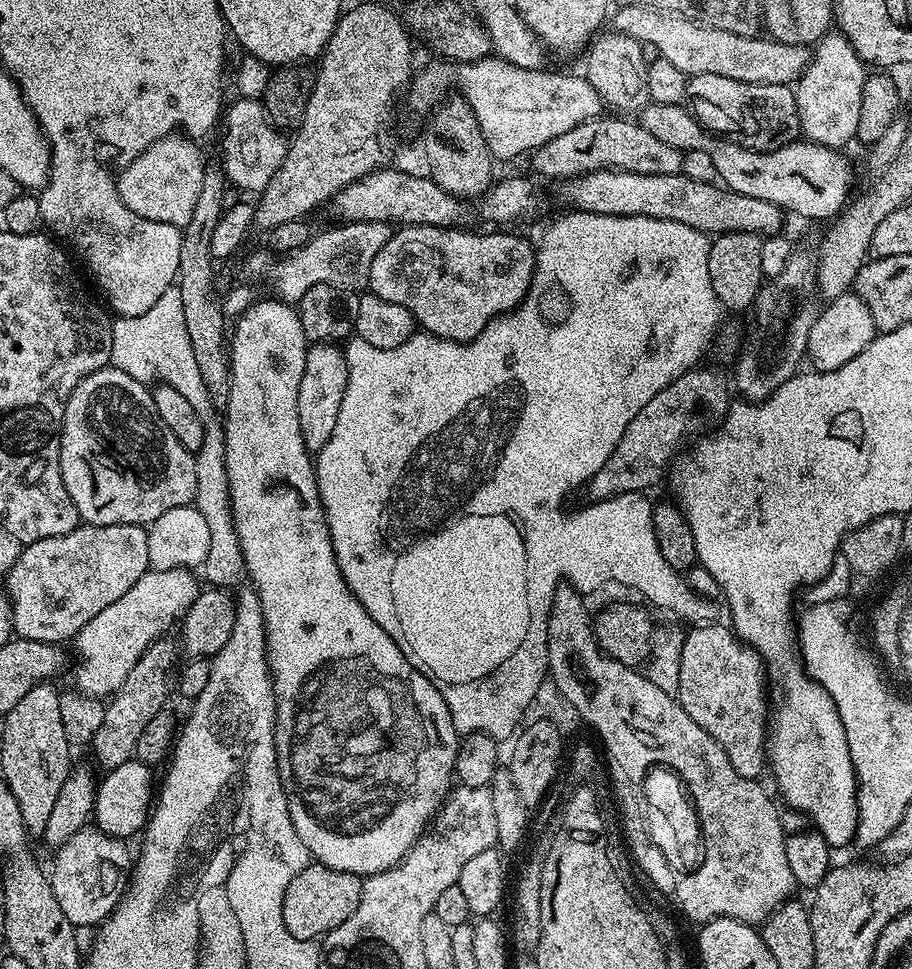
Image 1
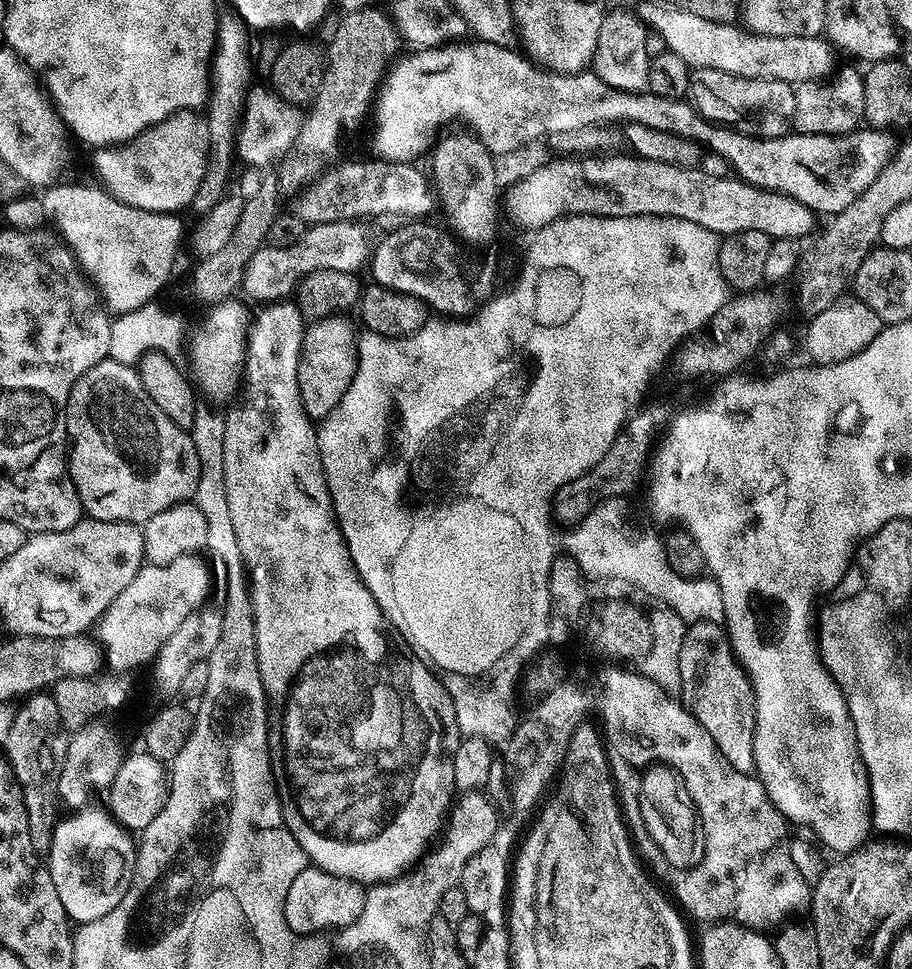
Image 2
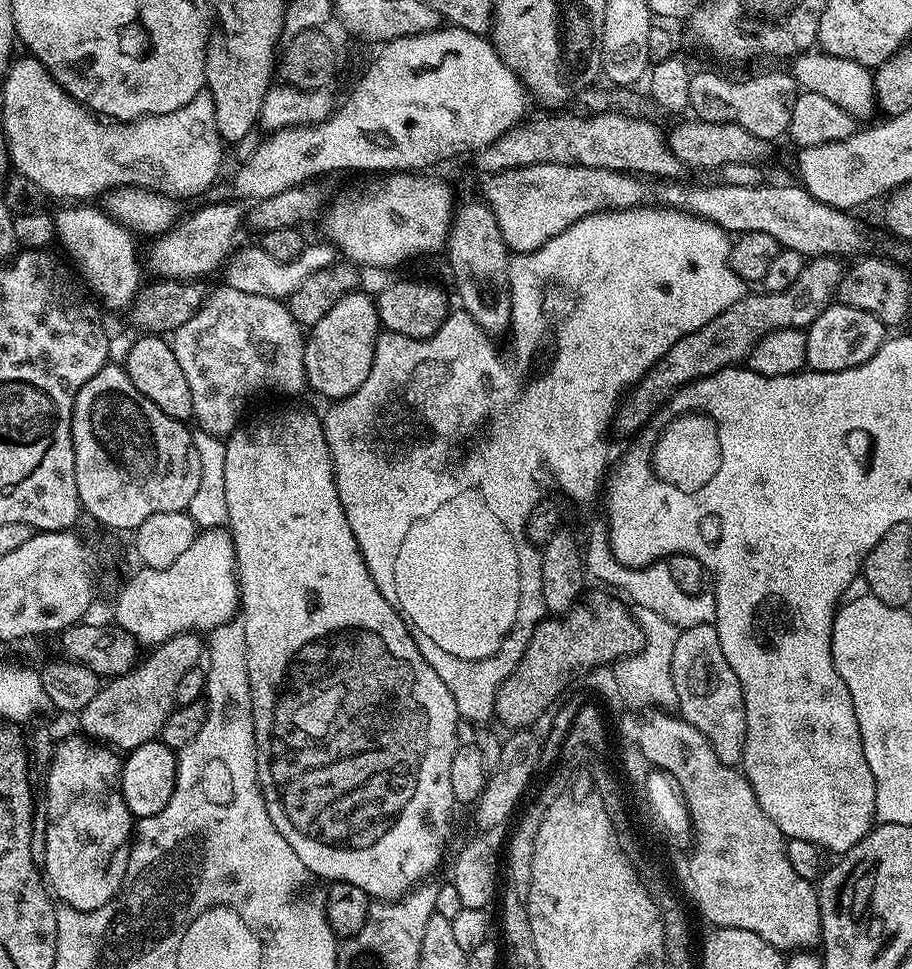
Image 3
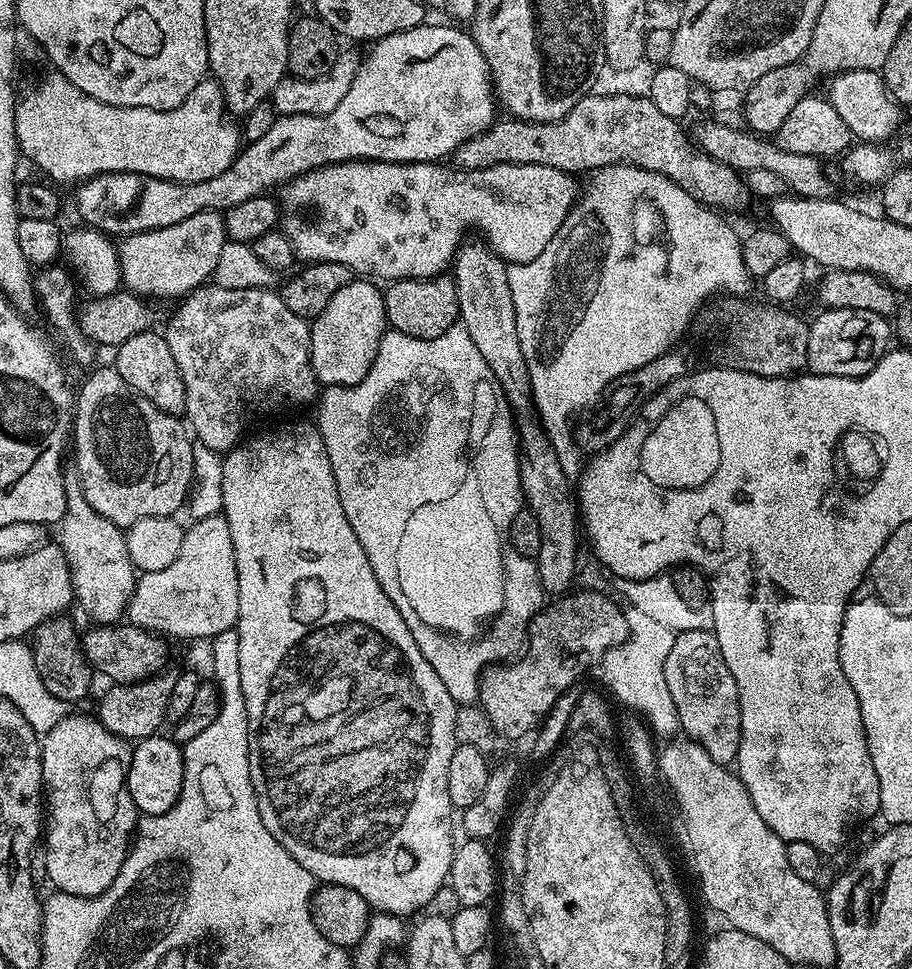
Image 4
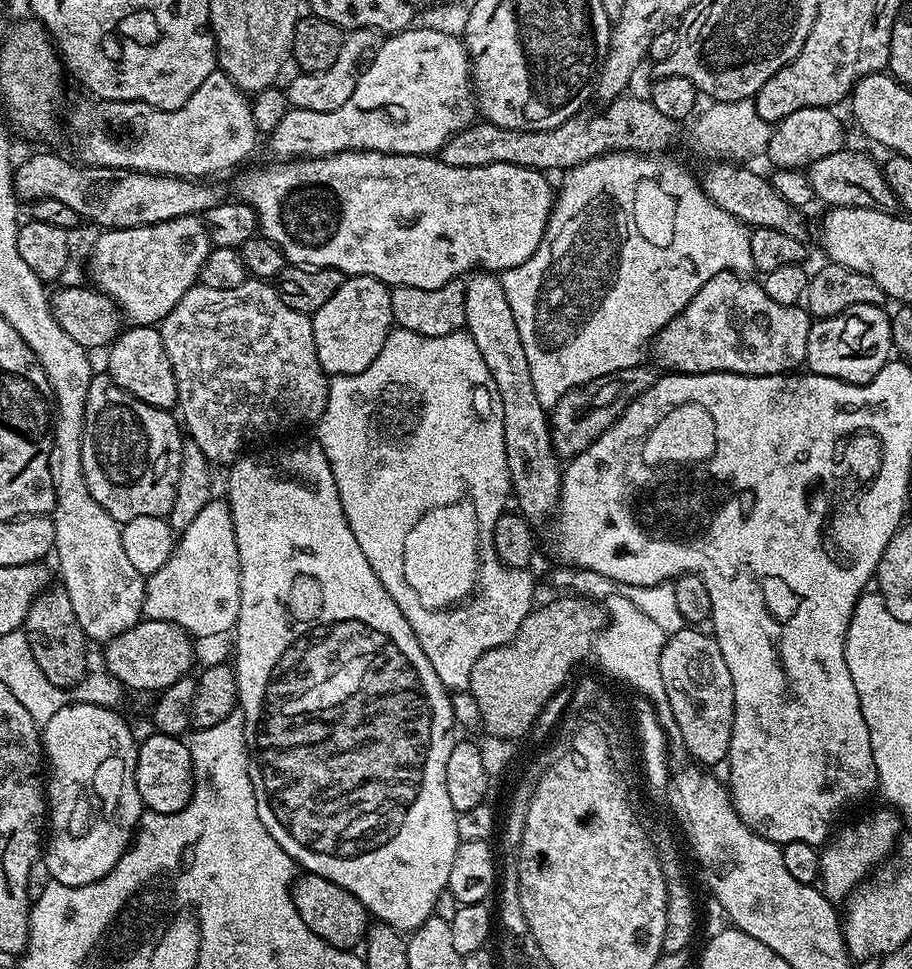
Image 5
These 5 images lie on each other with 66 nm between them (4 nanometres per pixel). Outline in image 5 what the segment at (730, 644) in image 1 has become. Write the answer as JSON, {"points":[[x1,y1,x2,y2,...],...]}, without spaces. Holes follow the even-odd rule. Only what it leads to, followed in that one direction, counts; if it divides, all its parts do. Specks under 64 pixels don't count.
{"points":[[686,626,671,633,665,639,660,665,674,722,678,722,678,730,682,730,683,751,689,752,697,765,723,765,734,730,734,686,730,666,726,666,726,658,722,658,715,635,708,633,707,636,696,626]]}

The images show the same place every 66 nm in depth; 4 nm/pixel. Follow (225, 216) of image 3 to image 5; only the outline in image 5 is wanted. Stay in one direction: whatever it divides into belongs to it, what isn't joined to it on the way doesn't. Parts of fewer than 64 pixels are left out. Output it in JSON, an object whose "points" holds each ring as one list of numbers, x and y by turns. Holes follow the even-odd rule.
{"points":[[183,216,150,226,105,229,90,256,95,287,120,307,123,319,133,325,159,325,178,306,182,294,195,287,212,249,208,227,197,216]]}

